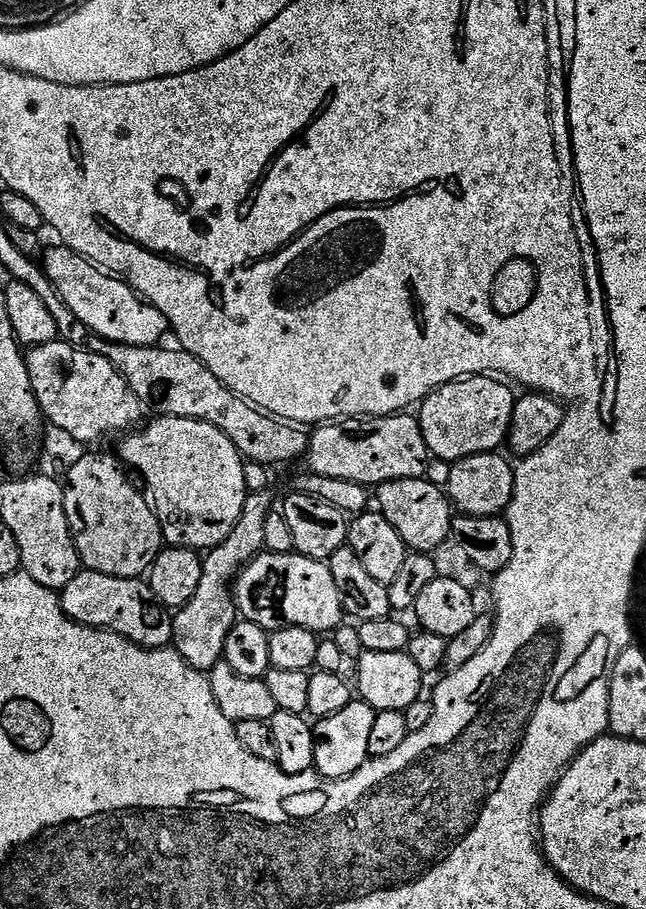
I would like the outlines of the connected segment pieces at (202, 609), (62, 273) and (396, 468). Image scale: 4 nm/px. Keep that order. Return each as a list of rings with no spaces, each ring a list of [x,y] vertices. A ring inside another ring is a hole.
[[[271,491],[249,492],[242,506],[242,518],[238,518],[238,526],[234,526],[230,538],[203,557],[202,582],[198,582],[194,598],[190,598],[190,602],[186,602],[186,606],[175,613],[172,644],[194,670],[208,674],[215,664],[223,661],[226,634],[230,634],[238,619],[234,585],[245,566],[265,551],[266,518],[274,510],[272,495]]]
[[[65,244],[48,249],[42,256],[42,267],[47,277],[59,290],[59,296],[70,312],[93,335],[116,344],[155,347],[169,333],[168,319],[120,277],[105,272],[92,261]]]
[[[412,414],[395,416],[369,416],[364,419],[349,418],[343,422],[319,425],[311,433],[306,461],[307,471],[322,478],[342,478],[346,482],[358,482],[365,486],[379,486],[391,480],[418,480],[425,475],[430,461],[426,438],[422,438],[419,419]]]

